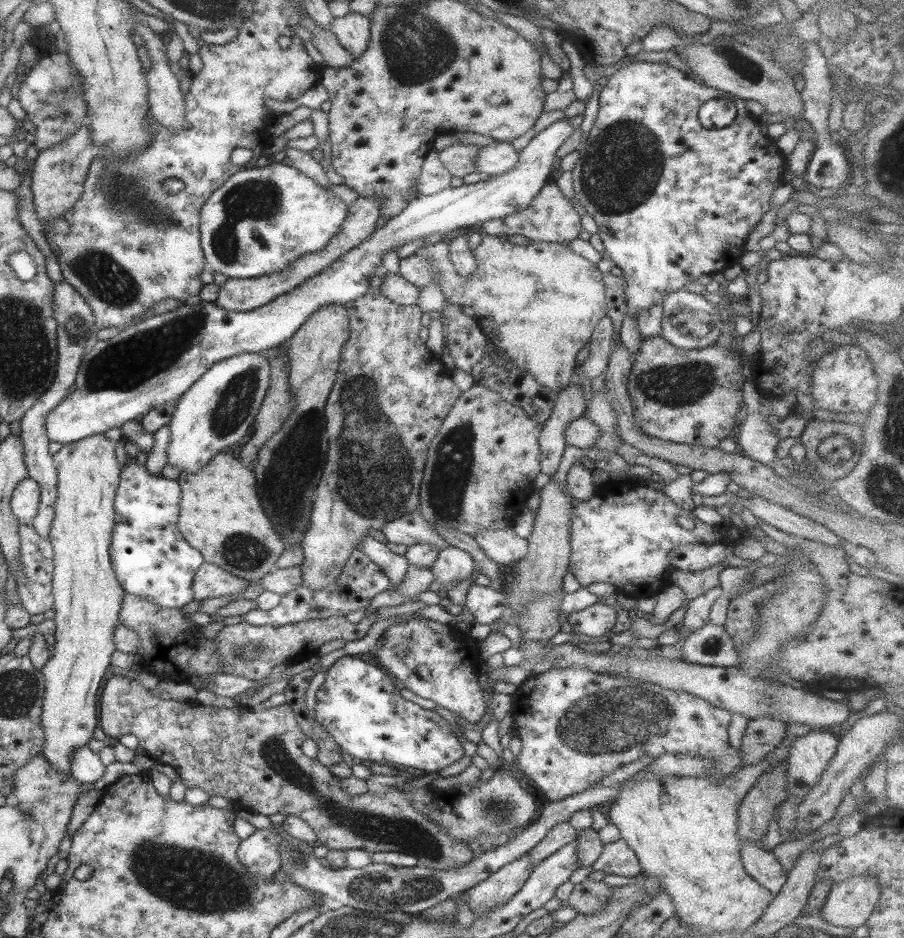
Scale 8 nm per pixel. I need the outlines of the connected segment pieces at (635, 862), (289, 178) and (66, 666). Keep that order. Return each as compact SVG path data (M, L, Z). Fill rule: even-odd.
M621 838L611 843L603 844L603 851L598 859L591 865L592 870L605 874L616 874L632 878L642 872L637 854Z
M270 163L254 167L250 172L248 169L238 171L228 179L228 184L220 185L208 197L201 210L199 231L207 268L228 279L258 278L281 272L299 256L324 248L340 228L348 207L331 189L321 187L290 164Z
M104 434L90 436L79 440L75 444L63 445L63 447L53 456L53 463L57 470L57 491L58 496L56 499L54 522L49 532L49 542L52 545L54 552L53 556L53 597L55 605L53 606L55 613L55 643L54 643L54 655L48 660L46 666L41 670L45 678L45 695L43 698L43 713L41 716L42 726L45 734L44 749L42 749L41 757L54 767L54 770L58 770L60 774L66 774L66 776L72 776L72 768L70 768L70 754L74 748L82 748L86 746L89 740L92 738L96 726L99 725L98 719L96 718L96 706L98 706L98 690L100 685L104 684L108 673L108 668L111 663L111 656L116 650L114 635L119 622L119 614L122 608L124 600L125 590L122 588L120 582L116 578L112 559L110 556L110 545L112 545L112 537L114 527L116 526L116 511L115 511L115 498L116 491L119 487L121 468L116 459L115 445L113 441L108 439Z

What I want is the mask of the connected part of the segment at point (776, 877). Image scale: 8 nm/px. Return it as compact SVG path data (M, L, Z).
M747 840L742 844L741 861L745 871L770 895L778 895L788 880L782 863L773 855L760 847L759 843Z

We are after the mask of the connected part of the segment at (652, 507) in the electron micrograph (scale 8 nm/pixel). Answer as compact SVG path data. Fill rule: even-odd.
M648 486L634 488L632 500L628 500L628 504L606 502L604 498L591 498L584 502L573 499L571 519L569 569L578 579L579 586L588 587L596 582L608 582L608 584L613 584L619 592L634 594L634 598L654 597L671 584L672 573L677 569L672 566L668 554L671 554L675 548L698 543L724 543L732 546L737 544L728 534L728 525L717 526L704 523L694 515L693 510L684 510L674 504L663 490L652 489ZM677 516L692 518L695 528L693 530L684 529L678 525Z

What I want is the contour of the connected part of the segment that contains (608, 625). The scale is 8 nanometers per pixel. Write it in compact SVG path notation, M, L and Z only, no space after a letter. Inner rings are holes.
M596 602L584 610L568 613L567 621L575 633L601 637L616 624L616 609Z

